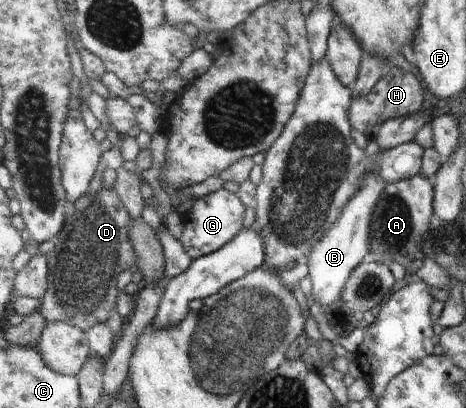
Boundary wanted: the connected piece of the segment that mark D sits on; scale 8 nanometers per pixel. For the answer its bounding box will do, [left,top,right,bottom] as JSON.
[38,186,134,332]

